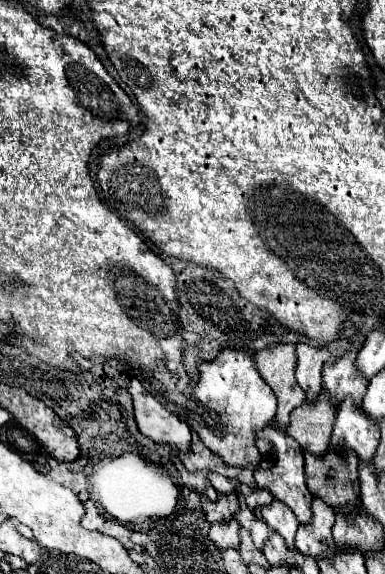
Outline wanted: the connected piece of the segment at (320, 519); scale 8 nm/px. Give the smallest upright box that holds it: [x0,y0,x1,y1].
[295,497,335,557]

